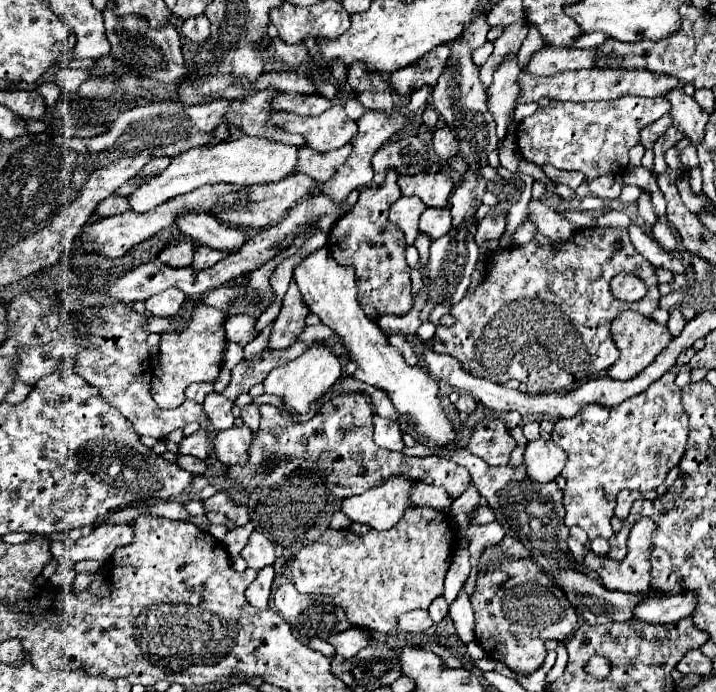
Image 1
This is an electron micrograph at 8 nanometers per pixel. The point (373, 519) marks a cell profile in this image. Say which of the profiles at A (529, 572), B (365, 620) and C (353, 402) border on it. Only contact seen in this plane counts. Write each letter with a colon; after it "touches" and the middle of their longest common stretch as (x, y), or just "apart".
A: apart
B: touches (394, 524)
C: touches (381, 483)

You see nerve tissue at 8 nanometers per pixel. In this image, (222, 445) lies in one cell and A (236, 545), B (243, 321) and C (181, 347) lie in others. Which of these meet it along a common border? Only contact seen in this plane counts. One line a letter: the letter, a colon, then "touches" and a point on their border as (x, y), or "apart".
A: apart
B: apart
C: apart

